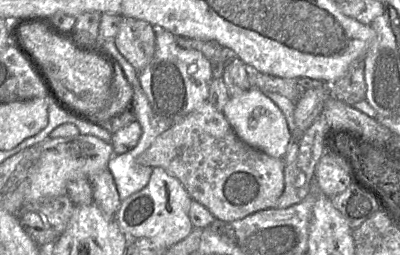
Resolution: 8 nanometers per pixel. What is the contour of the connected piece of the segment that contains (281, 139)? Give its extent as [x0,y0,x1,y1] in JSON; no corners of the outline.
[223,89,294,159]

